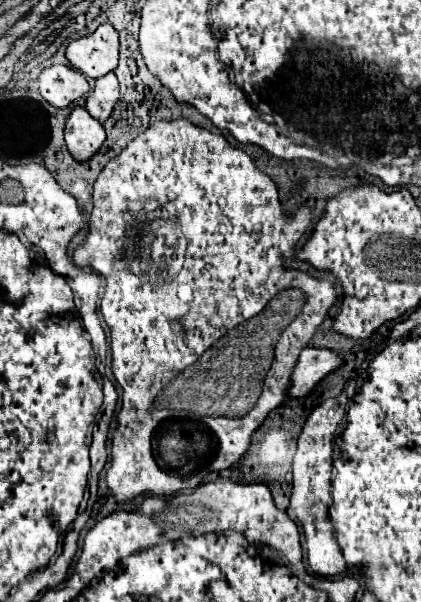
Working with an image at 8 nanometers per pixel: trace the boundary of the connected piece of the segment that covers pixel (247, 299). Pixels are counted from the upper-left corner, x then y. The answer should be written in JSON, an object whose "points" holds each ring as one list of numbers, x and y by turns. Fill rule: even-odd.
{"points":[[184,118,152,124,100,172,94,182,90,234,86,242,76,248,74,264,100,272,108,284,102,298,102,316,110,328,112,372,122,386,122,408,118,412,118,430,112,440,112,466,106,472,106,482,118,502,146,492,172,496,178,490,194,490,208,472,236,464,246,452,252,432,264,422,270,410,284,402,300,350,306,348,330,306,338,300,338,286,332,278,312,278,306,272,310,266,294,260,298,240,314,228,322,215,316,210,316,202,310,200,310,205,314,206,300,206,298,212,286,220,282,216,276,184,256,170,248,154,230,146,224,136,202,130],[284,290,300,290,304,306,280,334,272,368,264,380,264,390,246,416,198,416,152,408,152,400,160,396,160,388,164,388,172,376,178,376,184,368,192,366,212,344,216,344,216,340,220,340,220,336,226,336,238,324,260,314,264,306]]}

